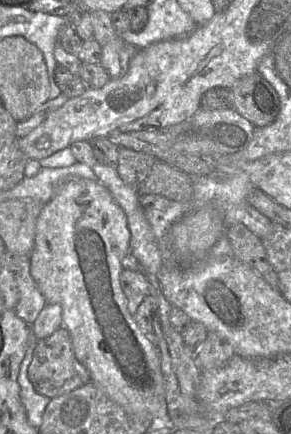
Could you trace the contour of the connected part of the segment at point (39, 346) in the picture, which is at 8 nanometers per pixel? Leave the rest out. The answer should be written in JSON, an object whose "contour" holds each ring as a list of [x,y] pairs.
{"contour":[[[60,326],[49,337],[37,340],[28,367],[28,378],[34,390],[50,399],[75,390],[88,382],[90,375],[75,357],[69,332]]]}

